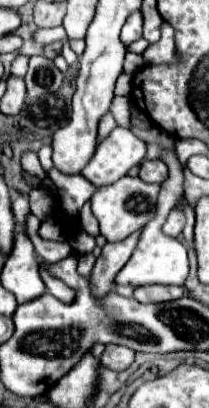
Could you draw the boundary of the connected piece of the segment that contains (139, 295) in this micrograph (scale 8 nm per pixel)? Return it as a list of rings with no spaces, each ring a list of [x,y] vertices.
[[[148,284],[134,288],[134,298],[138,302],[170,302],[184,296],[182,286],[164,286],[164,284]]]

